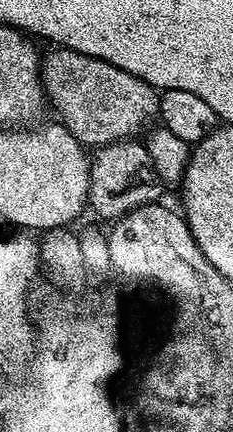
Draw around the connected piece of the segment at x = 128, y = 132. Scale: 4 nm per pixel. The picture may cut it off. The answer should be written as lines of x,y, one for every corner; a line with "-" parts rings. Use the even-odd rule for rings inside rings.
56,46
42,56
39,75
50,106
52,103
59,114
56,115
58,122
67,127
84,148
98,149
142,136
156,122
160,92
141,81
141,77
133,77
133,73
125,73
125,69
109,65
109,61
101,61
101,57
89,57
68,47

